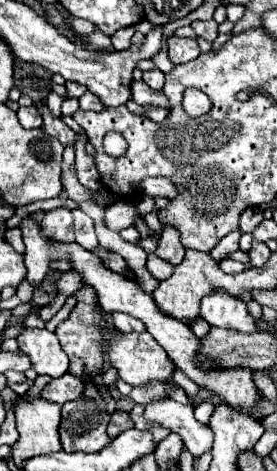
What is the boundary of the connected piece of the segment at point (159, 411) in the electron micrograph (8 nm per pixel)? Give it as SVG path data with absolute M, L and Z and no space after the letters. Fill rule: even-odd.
M155 399L155 403L147 403L143 417L151 423L157 423L173 433L177 433L185 447L191 451L191 455L201 455L203 451L209 451L213 445L213 433L209 427L201 425L193 417L191 405L175 403L173 399Z

